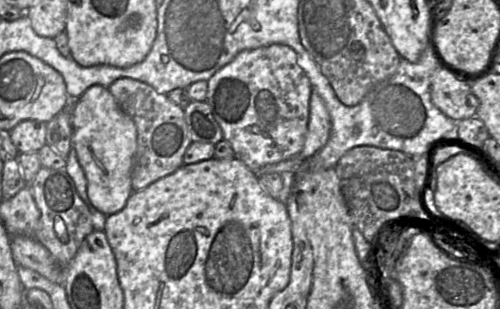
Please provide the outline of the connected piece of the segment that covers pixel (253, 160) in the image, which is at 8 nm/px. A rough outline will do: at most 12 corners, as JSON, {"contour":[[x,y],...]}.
{"contour":[[287,45],[243,50],[206,102],[252,171],[298,155],[312,86]]}

